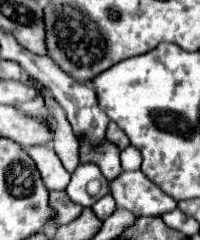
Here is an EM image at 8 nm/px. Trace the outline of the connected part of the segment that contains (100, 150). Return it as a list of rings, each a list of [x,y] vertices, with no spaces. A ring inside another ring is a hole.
[[[82,142],[80,144],[80,162],[94,162],[94,164],[98,164],[102,174],[108,180],[116,178],[122,172],[120,150],[114,144],[110,144],[110,142],[104,142],[98,148],[92,148],[88,142]]]

